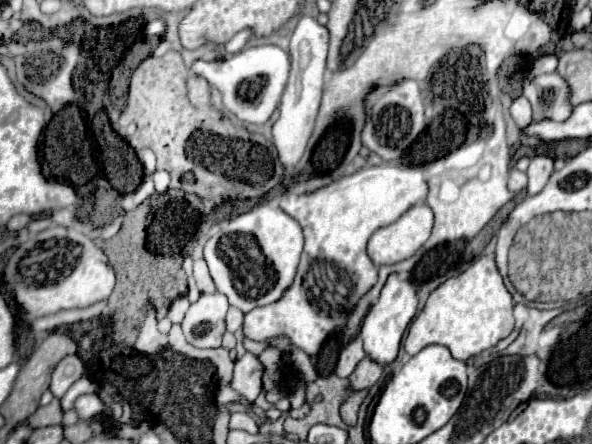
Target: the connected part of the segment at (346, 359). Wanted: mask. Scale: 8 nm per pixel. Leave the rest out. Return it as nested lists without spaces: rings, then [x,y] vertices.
[[[356,336],[340,354],[338,364],[336,364],[336,374],[340,378],[348,378],[354,368],[358,366],[358,362],[364,358],[364,348],[362,348],[362,340]]]

